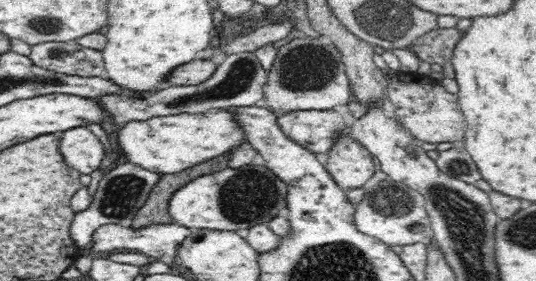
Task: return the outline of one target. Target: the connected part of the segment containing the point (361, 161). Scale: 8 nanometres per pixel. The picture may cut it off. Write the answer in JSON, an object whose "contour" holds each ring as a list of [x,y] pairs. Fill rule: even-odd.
{"contour":[[[346,133],[335,141],[329,151],[325,168],[344,193],[366,187],[374,181],[374,161],[371,153]]]}

